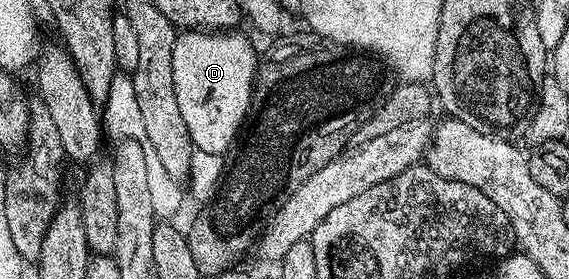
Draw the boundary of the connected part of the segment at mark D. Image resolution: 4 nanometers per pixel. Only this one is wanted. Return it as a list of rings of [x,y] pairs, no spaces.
[[[185,29],[175,41],[171,57],[175,98],[179,100],[187,133],[191,133],[197,151],[224,156],[238,142],[254,106],[259,51],[257,55],[252,41],[241,33],[237,29]]]

